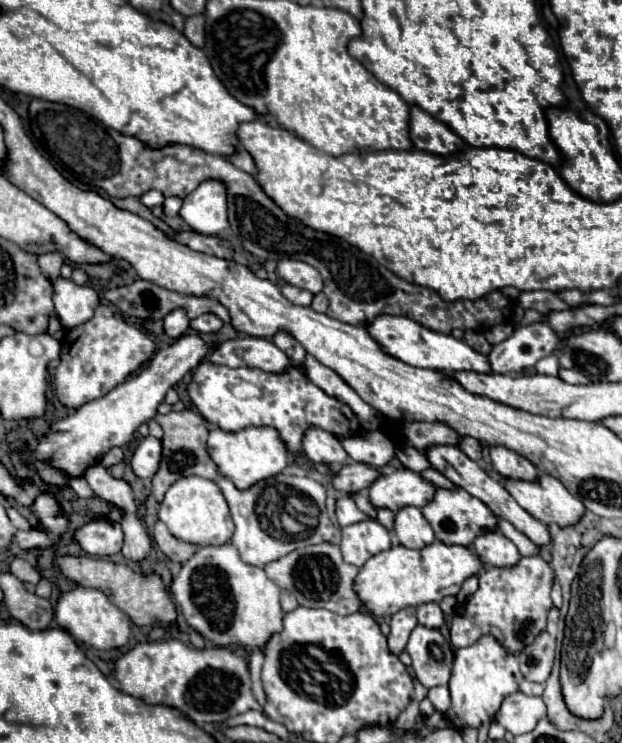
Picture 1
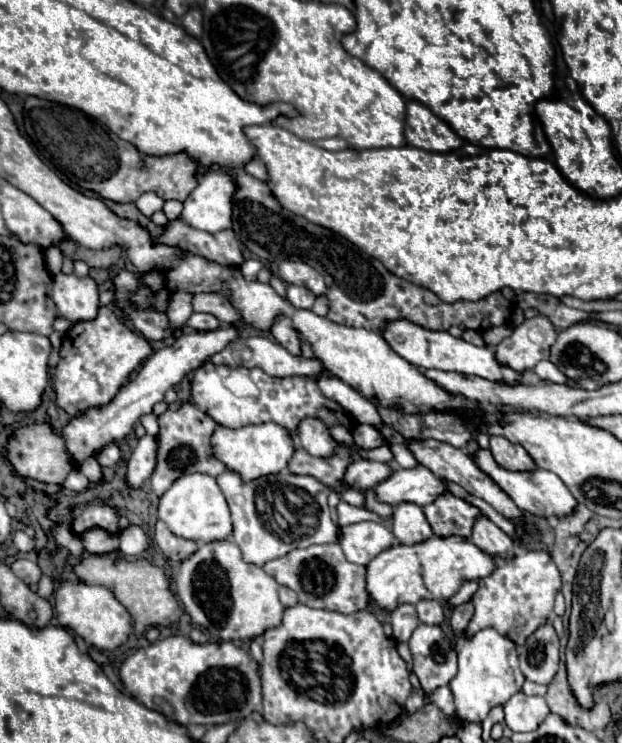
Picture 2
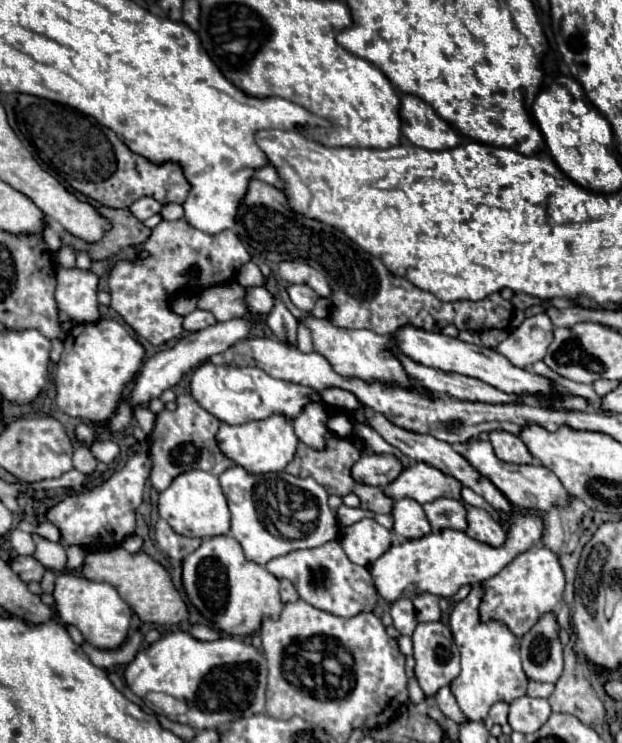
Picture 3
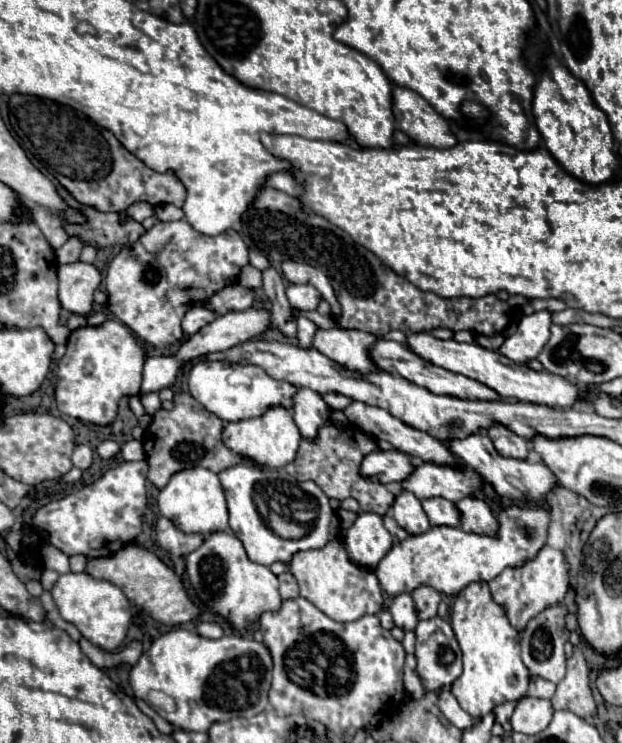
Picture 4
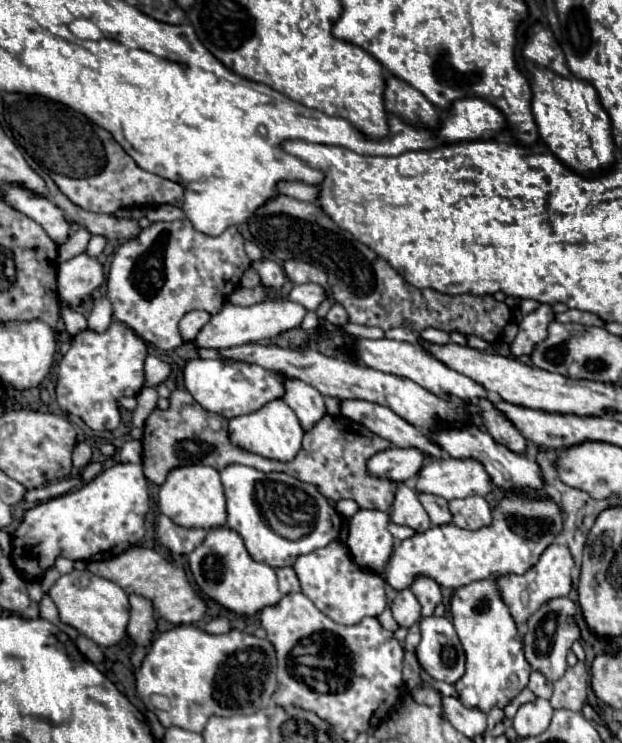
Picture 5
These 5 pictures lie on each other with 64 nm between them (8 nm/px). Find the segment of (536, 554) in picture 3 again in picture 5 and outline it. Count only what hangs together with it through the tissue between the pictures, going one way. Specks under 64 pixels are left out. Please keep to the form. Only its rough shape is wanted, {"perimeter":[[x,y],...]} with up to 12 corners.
{"perimeter":[[552,544],[522,576],[498,578],[516,624],[572,590],[572,552]]}

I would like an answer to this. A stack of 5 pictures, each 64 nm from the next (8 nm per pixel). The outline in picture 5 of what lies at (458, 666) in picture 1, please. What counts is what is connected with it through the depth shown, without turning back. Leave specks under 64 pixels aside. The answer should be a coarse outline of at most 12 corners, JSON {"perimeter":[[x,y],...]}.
{"perimeter":[[496,580],[454,590],[460,702],[506,708],[528,684]]}

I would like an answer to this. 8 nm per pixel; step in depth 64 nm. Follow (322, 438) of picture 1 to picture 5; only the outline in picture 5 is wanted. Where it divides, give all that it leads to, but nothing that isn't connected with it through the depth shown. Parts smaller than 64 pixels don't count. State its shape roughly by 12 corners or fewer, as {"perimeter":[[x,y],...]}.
{"perimeter":[[282,376],[282,400],[308,430],[326,414],[322,394]]}

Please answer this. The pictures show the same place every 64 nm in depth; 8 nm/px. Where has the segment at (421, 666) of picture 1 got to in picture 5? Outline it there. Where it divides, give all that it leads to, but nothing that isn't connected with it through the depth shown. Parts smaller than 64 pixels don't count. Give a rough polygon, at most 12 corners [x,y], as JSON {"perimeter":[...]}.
{"perimeter":[[422,618],[418,662],[456,684],[466,654],[450,618]]}

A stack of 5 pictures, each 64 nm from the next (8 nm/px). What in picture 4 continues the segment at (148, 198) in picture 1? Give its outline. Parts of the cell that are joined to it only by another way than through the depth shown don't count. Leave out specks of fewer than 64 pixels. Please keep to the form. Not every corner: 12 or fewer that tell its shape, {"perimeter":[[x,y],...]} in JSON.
{"perimeter":[[138,202],[126,210],[136,222],[152,216],[154,206]]}

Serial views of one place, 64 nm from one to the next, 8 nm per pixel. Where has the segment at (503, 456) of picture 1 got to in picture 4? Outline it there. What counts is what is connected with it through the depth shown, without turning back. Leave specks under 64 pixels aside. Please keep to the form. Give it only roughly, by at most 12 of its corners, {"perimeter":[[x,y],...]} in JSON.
{"perimeter":[[492,424],[488,436],[500,454],[526,458],[526,440]]}

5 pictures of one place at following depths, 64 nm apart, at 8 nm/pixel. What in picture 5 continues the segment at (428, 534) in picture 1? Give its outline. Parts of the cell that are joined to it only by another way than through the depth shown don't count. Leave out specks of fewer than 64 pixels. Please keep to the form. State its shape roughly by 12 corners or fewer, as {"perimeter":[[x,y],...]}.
{"perimeter":[[398,484],[390,520],[416,532],[430,528],[416,492]]}

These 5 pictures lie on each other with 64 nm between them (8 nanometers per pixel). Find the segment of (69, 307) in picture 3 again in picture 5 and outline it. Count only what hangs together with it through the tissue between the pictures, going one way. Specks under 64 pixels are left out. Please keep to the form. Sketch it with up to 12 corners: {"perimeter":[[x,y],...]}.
{"perimeter":[[86,252],[58,264],[58,294],[82,304],[102,282]]}

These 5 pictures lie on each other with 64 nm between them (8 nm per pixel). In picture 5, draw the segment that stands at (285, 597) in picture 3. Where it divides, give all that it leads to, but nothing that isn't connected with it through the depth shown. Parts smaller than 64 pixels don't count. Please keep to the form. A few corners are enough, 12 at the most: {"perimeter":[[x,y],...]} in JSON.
{"perimeter":[[278,568],[282,594],[300,592],[294,568]]}

